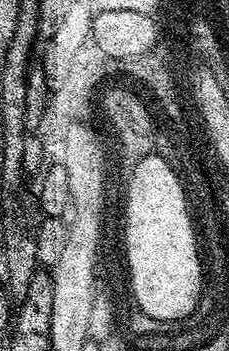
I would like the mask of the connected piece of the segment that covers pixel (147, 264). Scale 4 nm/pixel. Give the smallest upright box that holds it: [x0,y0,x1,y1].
[124,155,204,322]

